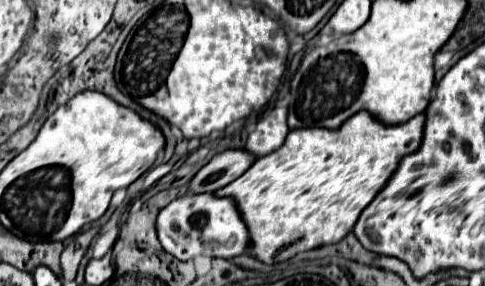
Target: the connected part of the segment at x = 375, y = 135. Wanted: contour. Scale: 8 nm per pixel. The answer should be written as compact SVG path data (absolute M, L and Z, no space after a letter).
M361 110L353 114L341 128L299 128L287 134L285 144L263 156L257 158L255 164L237 180L227 184L225 188L217 190L217 196L231 196L235 198L243 220L249 224L251 232L251 254L265 264L283 262L293 258L299 252L313 250L325 244L341 242L355 226L361 212L373 202L373 198L385 188L391 180L399 162L417 152L423 142L423 128L425 128L425 114L417 114L409 122L387 126L379 120L373 120L373 114Z

